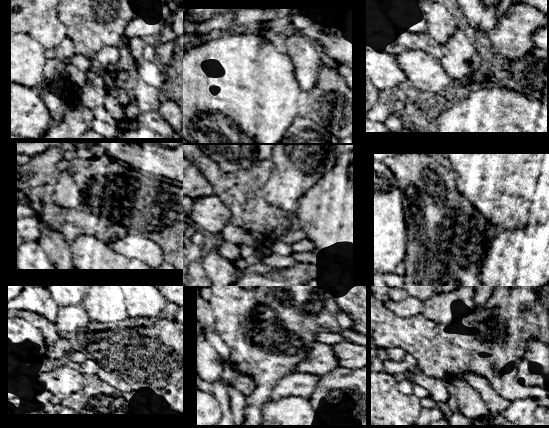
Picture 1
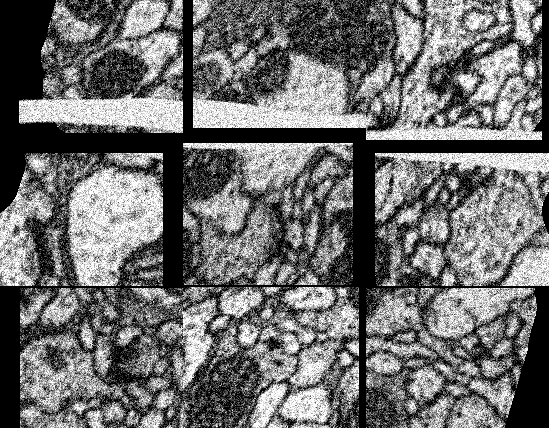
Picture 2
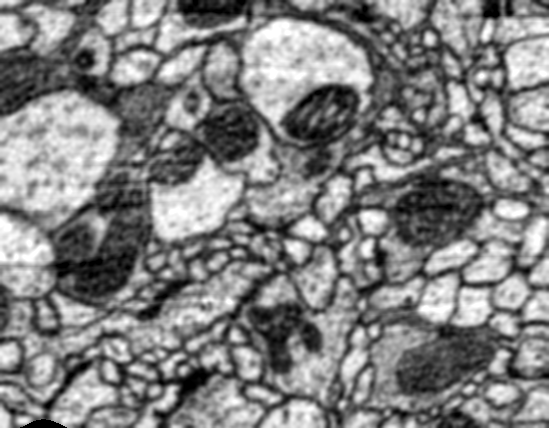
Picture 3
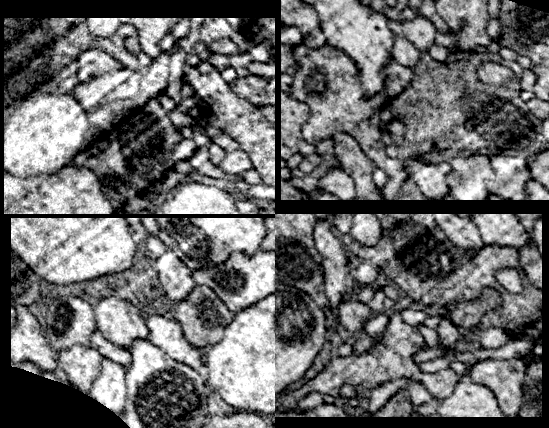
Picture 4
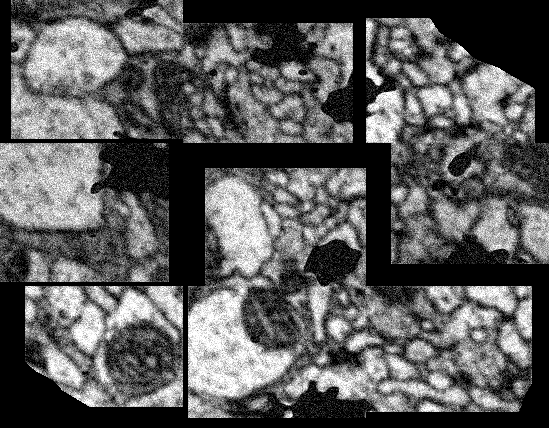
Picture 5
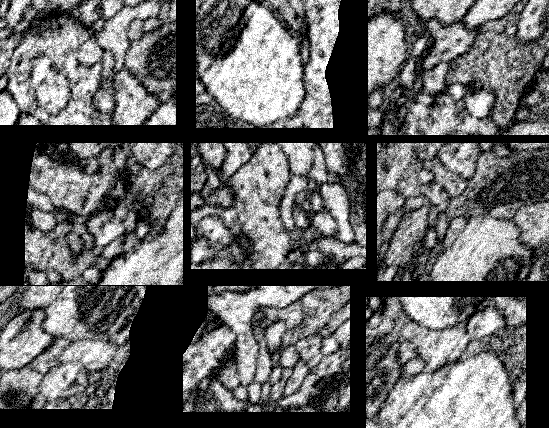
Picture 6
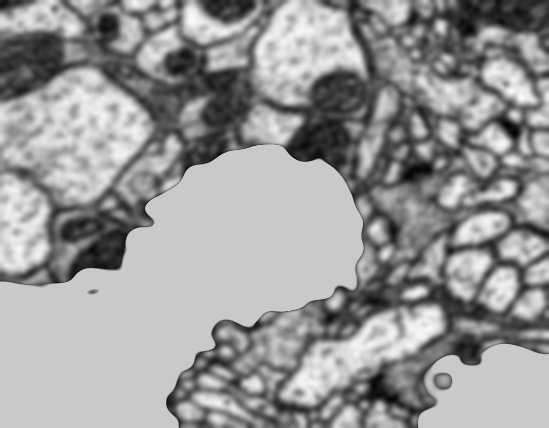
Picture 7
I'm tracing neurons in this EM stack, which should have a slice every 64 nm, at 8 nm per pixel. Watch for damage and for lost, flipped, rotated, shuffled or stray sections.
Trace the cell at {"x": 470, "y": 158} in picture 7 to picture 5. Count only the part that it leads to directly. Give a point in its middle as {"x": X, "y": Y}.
{"x": 418, "y": 350}

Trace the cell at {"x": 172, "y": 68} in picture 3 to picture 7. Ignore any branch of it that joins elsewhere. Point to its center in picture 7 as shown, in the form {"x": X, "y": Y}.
{"x": 234, "y": 54}

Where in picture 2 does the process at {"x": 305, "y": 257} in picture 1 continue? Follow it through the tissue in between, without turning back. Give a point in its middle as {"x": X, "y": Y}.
{"x": 332, "y": 165}

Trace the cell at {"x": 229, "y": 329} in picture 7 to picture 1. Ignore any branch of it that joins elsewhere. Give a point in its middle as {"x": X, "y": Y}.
{"x": 322, "y": 359}

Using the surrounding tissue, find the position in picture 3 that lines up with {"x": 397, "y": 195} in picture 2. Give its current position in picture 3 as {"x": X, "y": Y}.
{"x": 203, "y": 311}

